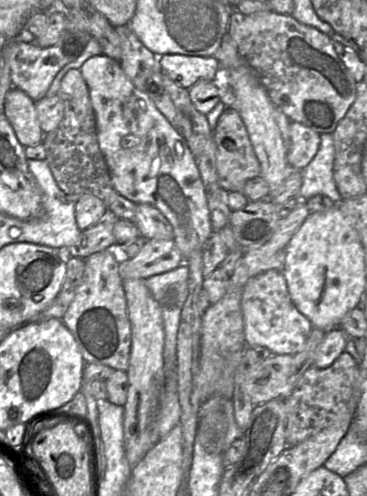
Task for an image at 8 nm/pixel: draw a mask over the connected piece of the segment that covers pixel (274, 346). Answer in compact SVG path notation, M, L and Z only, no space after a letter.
M271 269L252 277L245 285L241 309L247 346L261 346L273 355L300 352L313 328L310 320L293 304L283 271Z

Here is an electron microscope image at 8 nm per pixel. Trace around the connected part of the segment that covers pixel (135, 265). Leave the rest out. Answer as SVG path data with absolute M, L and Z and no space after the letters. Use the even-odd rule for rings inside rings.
M147 240L132 258L120 257L119 275L122 280L146 280L152 276L171 271L184 262L174 240Z

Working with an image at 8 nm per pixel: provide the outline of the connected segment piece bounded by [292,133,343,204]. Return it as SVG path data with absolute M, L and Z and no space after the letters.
M322 133L320 134L321 137L321 141L320 141L320 145L319 145L319 149L317 151L317 153L315 154L315 156L313 157L313 159L301 170L302 171L302 177L303 177L303 181L302 181L302 186L300 189L300 193L297 197L292 197L292 198L297 198L298 204L303 204L307 199L315 196L315 195L324 195L327 196L328 198L330 198L331 200L333 200L335 203L339 203L339 201L341 201L341 199L343 199L338 191L338 188L336 186L336 183L334 181L334 177L333 177L333 164L334 164L334 158L335 158L335 148L334 148L334 139L333 139L333 135L332 133Z

